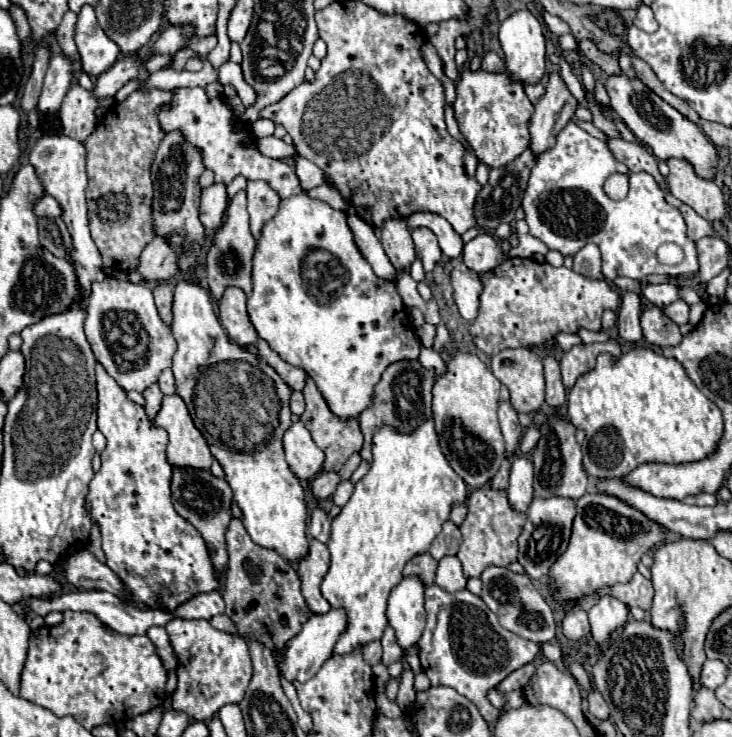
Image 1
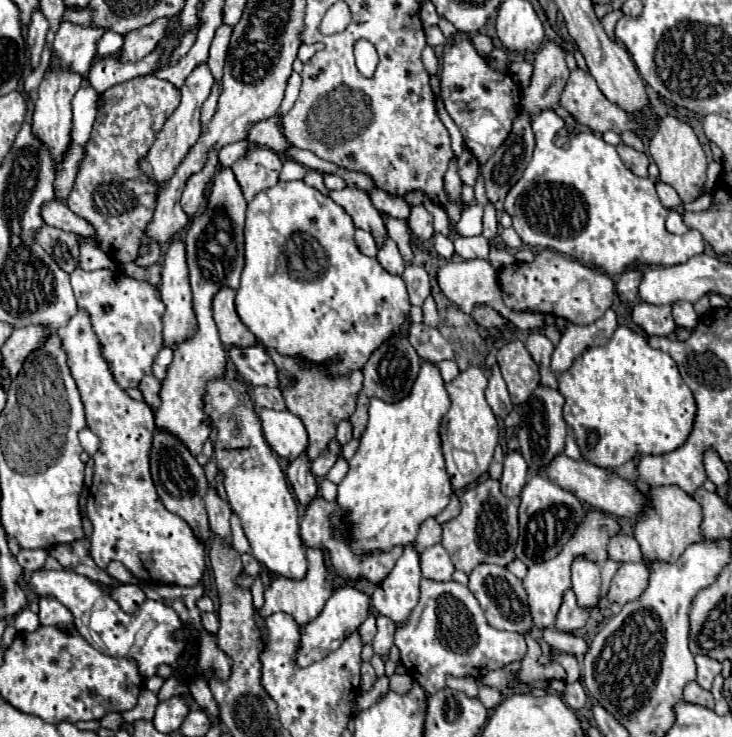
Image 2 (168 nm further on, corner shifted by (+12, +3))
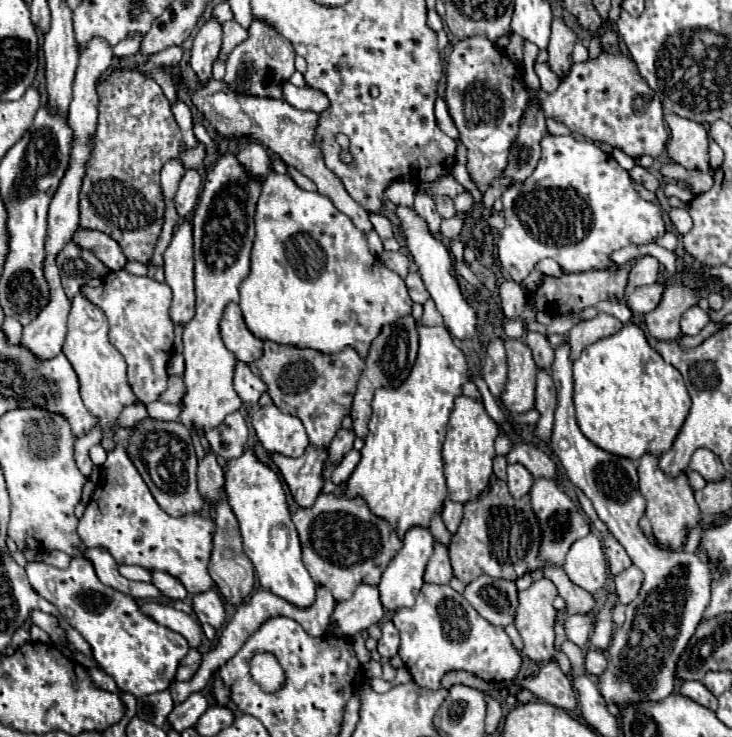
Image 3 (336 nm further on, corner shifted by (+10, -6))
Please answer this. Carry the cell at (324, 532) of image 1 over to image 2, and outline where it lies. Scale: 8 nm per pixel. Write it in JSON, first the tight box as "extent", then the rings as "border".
{"extent":[286,455,318,507],"border":[[[300,455],[296,457],[288,469],[286,469],[286,477],[294,489],[294,495],[298,497],[300,505],[308,507],[312,503],[312,499],[316,497],[318,493],[318,487],[316,487],[316,479],[314,475],[310,473],[310,461],[306,455]]]}

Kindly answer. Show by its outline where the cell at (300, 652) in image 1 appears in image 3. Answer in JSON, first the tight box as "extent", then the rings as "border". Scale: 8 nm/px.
{"extent":[330,584,384,636],"border":[[[360,584],[354,596],[342,604],[336,604],[332,616],[330,634],[354,636],[366,630],[370,624],[378,624],[384,618],[384,606],[380,602],[378,588],[372,584]]]}

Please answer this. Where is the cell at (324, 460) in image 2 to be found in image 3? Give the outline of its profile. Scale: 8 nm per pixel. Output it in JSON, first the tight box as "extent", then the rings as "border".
{"extent":[326,428,356,466],"border":[[[340,428],[338,432],[336,432],[336,436],[334,436],[334,440],[330,442],[330,456],[328,456],[328,460],[326,460],[326,466],[328,464],[334,464],[334,462],[340,462],[350,450],[352,450],[352,444],[354,444],[354,438],[356,438],[356,434],[354,434],[354,430],[344,430],[344,428]]]}

